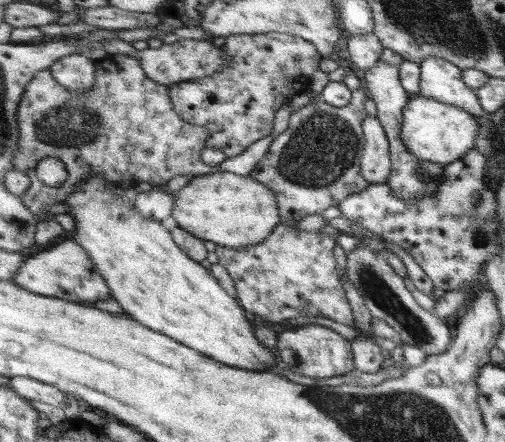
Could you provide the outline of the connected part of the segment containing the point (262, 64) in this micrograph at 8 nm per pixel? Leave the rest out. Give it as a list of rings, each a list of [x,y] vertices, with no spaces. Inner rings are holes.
[[[281,32],[256,33],[255,35],[230,35],[221,42],[225,58],[229,60],[226,70],[193,81],[180,81],[170,86],[170,98],[175,111],[187,123],[205,127],[208,132],[206,147],[220,149],[227,157],[241,155],[250,145],[270,135],[275,125],[277,111],[290,103],[290,99],[308,91],[313,75],[320,69],[321,55],[313,43],[299,36]]]

